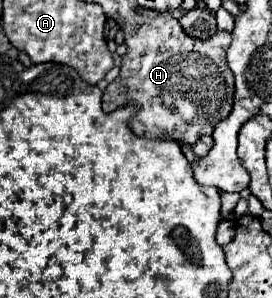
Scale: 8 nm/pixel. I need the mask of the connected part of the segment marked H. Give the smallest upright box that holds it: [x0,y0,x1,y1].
[103,17,235,147]

